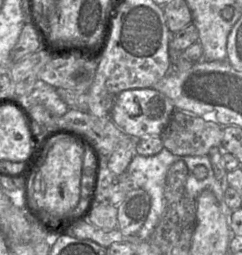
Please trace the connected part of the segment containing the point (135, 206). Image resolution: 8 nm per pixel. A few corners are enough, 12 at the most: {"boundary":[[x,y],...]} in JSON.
{"boundary":[[132,189],[117,206],[118,229],[133,236],[151,208],[150,195]]}

